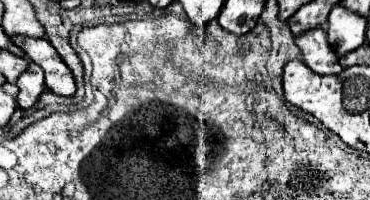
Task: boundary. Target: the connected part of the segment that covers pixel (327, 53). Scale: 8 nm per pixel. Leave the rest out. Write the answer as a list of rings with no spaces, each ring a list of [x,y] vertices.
[[[323,28],[307,30],[305,34],[295,38],[297,46],[303,52],[305,64],[315,74],[339,74],[343,68],[339,64],[339,56],[335,56],[333,48],[327,42],[327,32]]]

